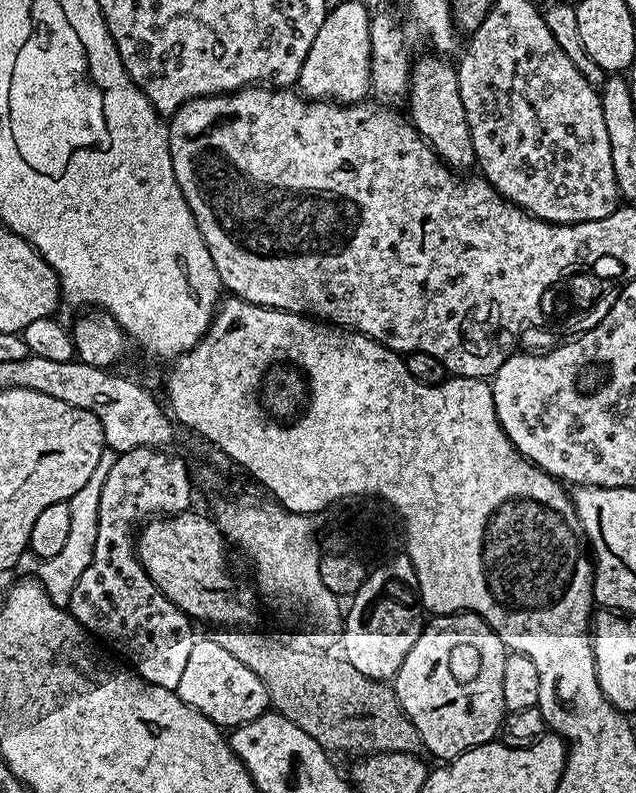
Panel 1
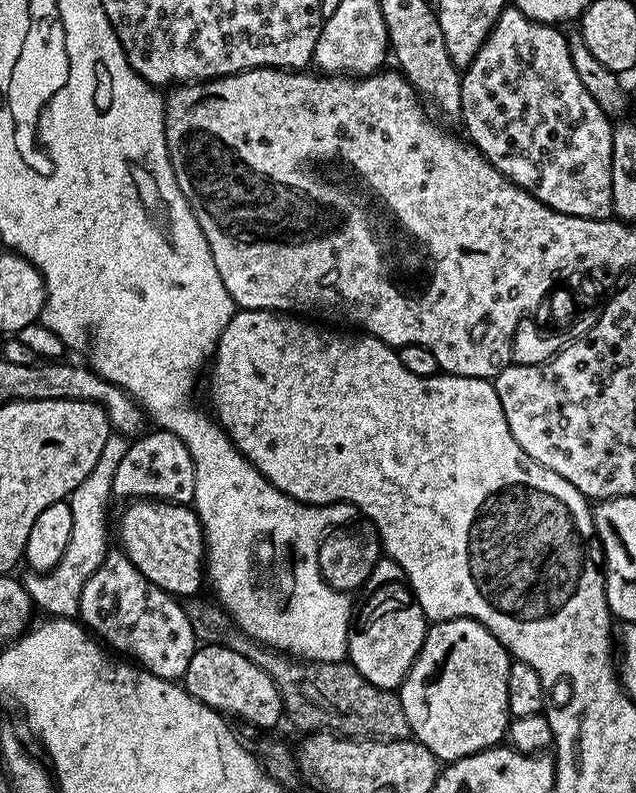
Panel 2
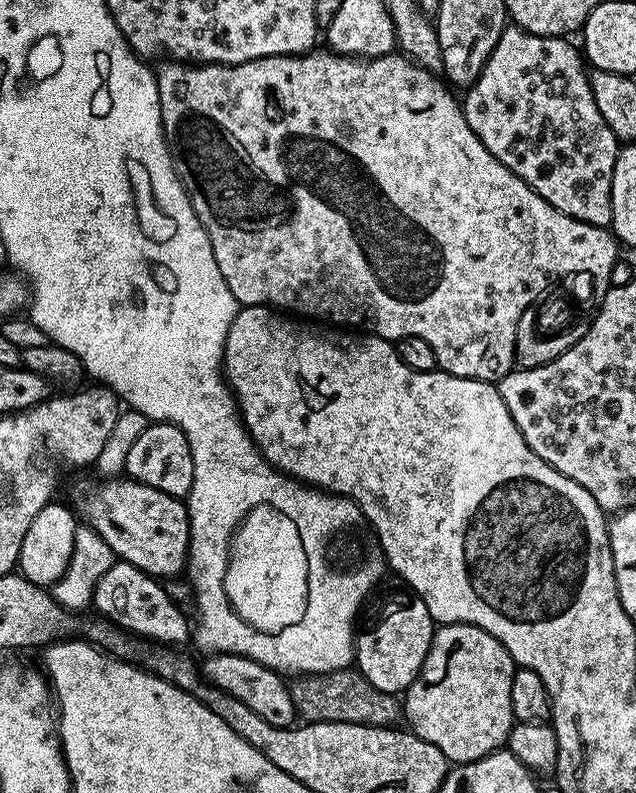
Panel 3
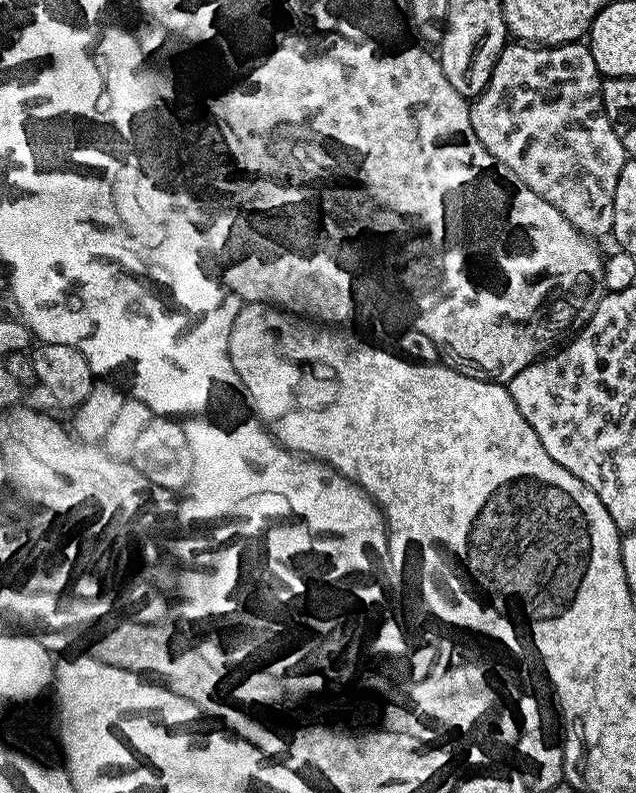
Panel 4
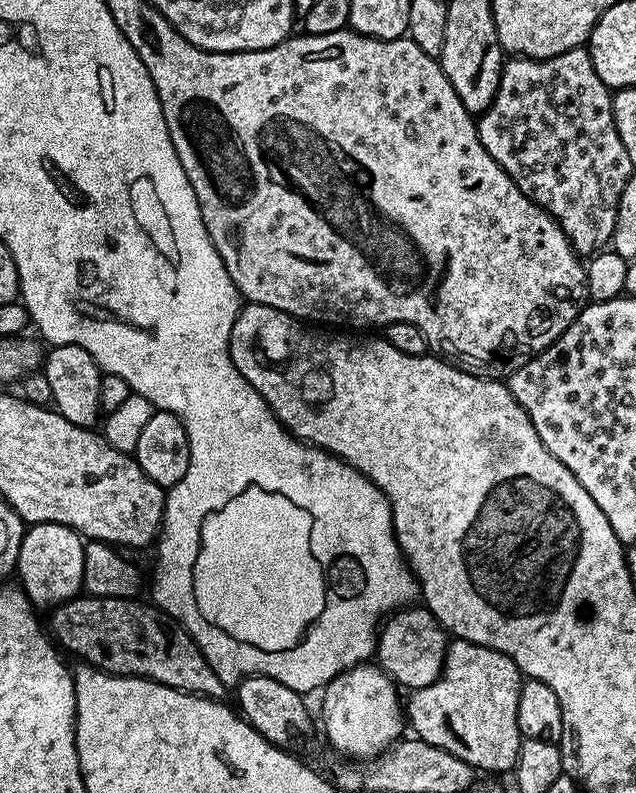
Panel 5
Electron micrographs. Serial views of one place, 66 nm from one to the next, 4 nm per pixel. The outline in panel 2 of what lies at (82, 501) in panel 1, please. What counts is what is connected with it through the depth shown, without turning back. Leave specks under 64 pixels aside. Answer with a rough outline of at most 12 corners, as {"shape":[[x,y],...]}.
{"shape":[[129,437],[106,438],[68,497],[66,554],[22,583],[52,618],[80,615],[82,586],[110,550],[114,470]]}

